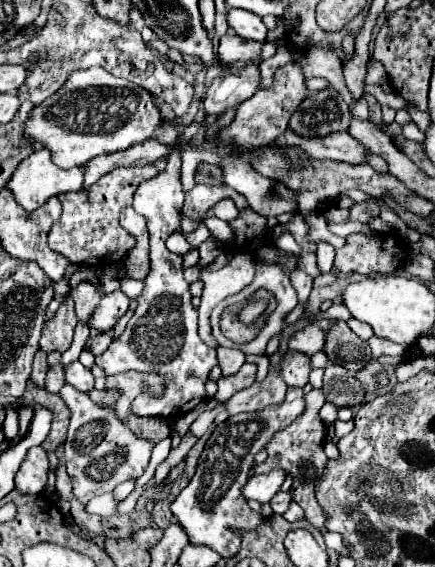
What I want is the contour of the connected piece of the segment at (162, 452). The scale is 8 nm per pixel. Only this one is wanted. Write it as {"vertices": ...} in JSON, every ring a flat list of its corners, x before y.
{"vertices":[[167,437,154,446,150,462,147,469,145,470,145,475,137,479,137,487,145,485,145,483,147,483,147,481,153,477,156,467,165,460,170,452,171,440,171,437]]}

